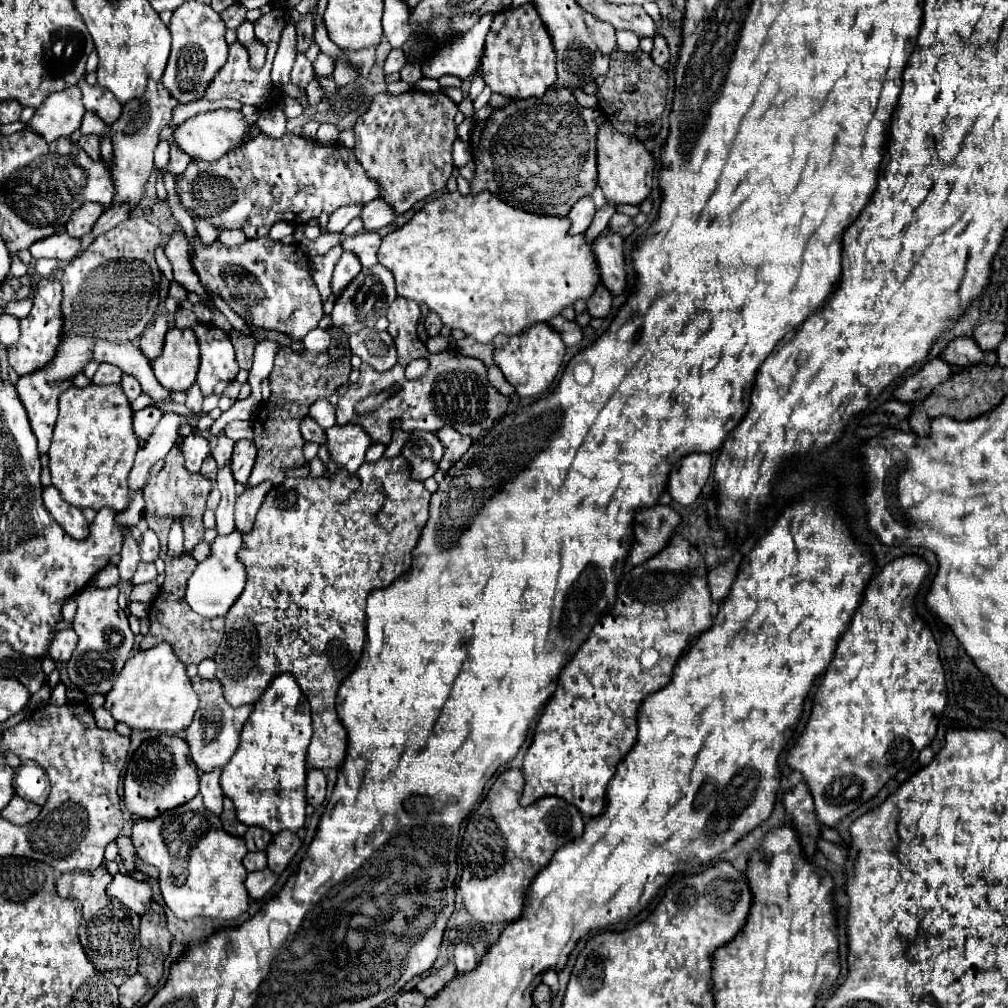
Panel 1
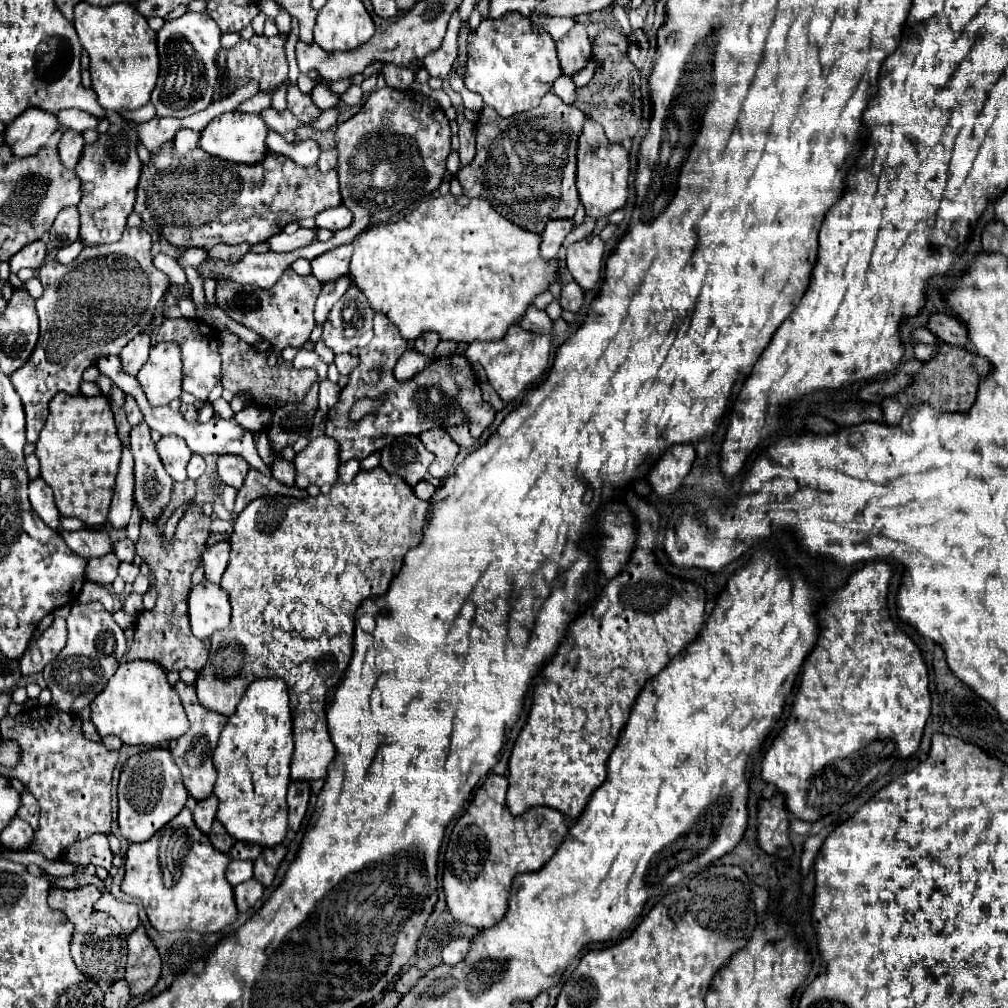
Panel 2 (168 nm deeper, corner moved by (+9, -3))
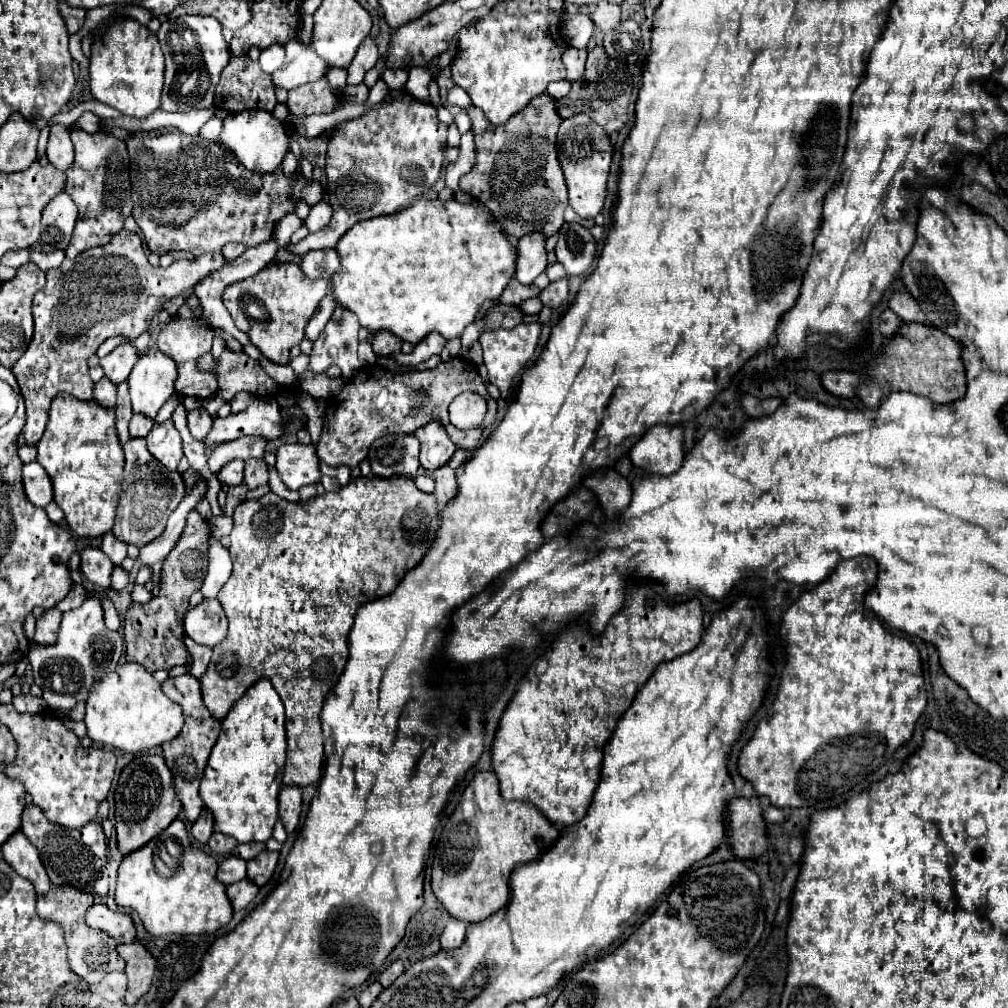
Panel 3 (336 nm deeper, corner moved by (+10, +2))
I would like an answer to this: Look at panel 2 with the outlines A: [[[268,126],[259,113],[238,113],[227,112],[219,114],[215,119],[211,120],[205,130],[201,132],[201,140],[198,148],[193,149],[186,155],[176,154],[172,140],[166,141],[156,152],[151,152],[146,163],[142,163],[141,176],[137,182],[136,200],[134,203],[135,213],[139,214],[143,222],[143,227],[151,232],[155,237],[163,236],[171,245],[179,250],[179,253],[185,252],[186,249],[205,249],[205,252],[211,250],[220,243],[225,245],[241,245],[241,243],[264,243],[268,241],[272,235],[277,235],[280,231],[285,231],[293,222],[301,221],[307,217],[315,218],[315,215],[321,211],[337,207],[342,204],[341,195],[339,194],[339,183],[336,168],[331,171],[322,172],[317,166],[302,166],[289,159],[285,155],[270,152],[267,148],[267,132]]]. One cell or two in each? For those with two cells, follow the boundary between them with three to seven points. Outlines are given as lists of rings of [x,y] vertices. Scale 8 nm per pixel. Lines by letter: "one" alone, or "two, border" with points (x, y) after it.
A: two, border (198, 148), (221, 159), (244, 165), (253, 165), (256, 162), (261, 162), (269, 152)

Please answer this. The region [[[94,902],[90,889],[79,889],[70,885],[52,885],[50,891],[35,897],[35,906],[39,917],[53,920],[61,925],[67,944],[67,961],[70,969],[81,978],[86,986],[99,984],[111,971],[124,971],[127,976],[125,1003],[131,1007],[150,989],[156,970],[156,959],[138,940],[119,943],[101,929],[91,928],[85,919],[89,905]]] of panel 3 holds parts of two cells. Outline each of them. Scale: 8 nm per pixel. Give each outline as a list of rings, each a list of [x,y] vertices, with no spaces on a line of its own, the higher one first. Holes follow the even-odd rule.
[[[52,885],[46,894],[35,897],[35,906],[39,917],[47,921],[53,920],[62,926],[67,944],[68,965],[86,986],[99,984],[111,971],[125,969],[125,961],[118,955],[119,942],[107,932],[91,928],[86,922],[86,911],[93,902],[94,896],[90,889],[79,889],[70,885]]]
[[[138,940],[119,943],[118,955],[125,961],[123,970],[127,976],[125,1003],[131,1007],[150,989],[156,970],[156,959]]]

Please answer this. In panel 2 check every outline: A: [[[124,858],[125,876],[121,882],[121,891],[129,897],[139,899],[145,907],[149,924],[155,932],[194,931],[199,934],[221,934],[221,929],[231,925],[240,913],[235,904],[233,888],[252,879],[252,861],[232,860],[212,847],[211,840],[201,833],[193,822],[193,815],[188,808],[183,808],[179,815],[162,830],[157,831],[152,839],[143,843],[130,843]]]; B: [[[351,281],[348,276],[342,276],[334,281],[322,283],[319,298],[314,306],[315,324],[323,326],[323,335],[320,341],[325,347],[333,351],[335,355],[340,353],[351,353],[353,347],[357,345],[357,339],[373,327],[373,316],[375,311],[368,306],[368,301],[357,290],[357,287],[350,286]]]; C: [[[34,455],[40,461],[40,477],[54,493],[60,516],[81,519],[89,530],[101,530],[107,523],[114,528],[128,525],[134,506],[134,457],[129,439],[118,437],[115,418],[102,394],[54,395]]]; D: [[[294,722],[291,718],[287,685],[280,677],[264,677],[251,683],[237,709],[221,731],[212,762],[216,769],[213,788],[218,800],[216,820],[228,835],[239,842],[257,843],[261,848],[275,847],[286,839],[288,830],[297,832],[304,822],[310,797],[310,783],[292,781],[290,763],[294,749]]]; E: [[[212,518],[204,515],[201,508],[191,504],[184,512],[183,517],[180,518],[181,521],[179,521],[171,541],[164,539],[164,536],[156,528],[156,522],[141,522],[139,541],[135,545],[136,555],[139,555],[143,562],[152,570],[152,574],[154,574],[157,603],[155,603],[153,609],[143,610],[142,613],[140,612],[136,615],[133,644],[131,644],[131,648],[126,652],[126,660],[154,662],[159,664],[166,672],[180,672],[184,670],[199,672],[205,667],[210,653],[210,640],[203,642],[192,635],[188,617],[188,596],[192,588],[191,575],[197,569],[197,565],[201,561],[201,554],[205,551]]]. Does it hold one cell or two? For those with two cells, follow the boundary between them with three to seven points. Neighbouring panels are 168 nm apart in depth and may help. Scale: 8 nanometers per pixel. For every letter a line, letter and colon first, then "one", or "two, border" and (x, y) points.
A: two, border (231, 859), (226, 866), (224, 876), (234, 887)
B: two, border (350, 286), (330, 309), (324, 323), (321, 325)
C: two, border (122, 439), (120, 461), (115, 475), (115, 486), (107, 515), (108, 522)
D: two, border (292, 781), (287, 786), (285, 795), (288, 829)
E: one

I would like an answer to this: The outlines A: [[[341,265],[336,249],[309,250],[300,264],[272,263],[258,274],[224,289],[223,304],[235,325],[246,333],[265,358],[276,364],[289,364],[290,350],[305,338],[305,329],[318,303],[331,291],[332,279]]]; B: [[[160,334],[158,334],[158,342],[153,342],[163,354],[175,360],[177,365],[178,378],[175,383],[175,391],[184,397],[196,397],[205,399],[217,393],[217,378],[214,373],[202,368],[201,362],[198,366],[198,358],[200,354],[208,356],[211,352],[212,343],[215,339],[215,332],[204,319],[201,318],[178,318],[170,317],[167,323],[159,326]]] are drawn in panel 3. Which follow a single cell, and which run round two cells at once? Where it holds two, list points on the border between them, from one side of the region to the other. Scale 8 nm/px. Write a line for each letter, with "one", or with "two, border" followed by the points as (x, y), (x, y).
A: two, border (299, 264), (301, 271), (307, 277), (322, 278), (331, 282)
B: one

